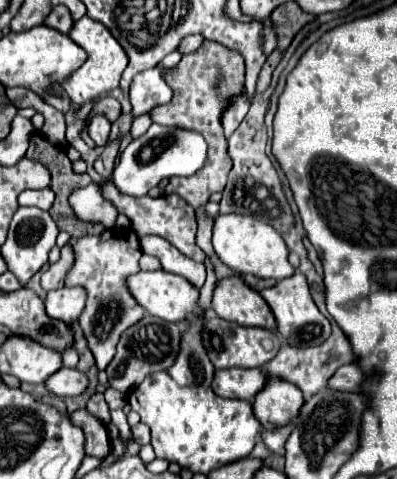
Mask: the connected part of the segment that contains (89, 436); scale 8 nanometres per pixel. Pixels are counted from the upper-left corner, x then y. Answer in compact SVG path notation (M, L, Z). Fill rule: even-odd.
M80 408L76 412L70 414L70 420L82 428L84 436L86 436L86 454L94 456L94 458L106 458L110 454L112 442L110 442L110 434L104 422L100 422L96 416L92 416L88 410Z

